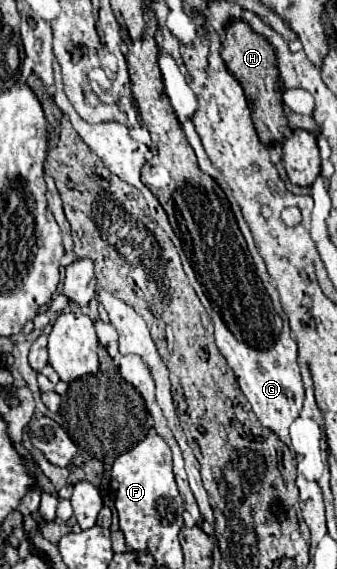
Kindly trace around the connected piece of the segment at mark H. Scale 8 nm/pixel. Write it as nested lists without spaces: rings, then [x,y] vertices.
[[[231,19],[225,27],[225,41],[223,41],[221,57],[225,65],[229,67],[229,71],[237,77],[237,81],[245,89],[247,103],[253,113],[253,123],[255,123],[261,143],[265,145],[281,143],[283,133],[287,129],[287,117],[283,111],[283,83],[279,79],[275,47],[263,35],[255,33],[247,21]]]

